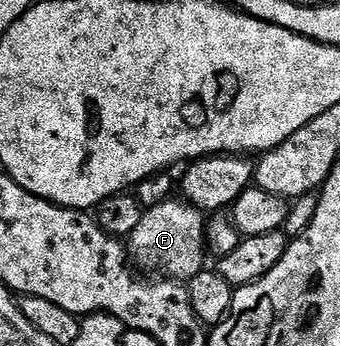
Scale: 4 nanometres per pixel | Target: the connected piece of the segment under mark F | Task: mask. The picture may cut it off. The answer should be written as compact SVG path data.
M171 199L145 210L136 231L132 231L128 239L128 253L139 270L163 269L166 272L163 274L170 279L196 276L208 261L206 221L202 210L181 199Z

